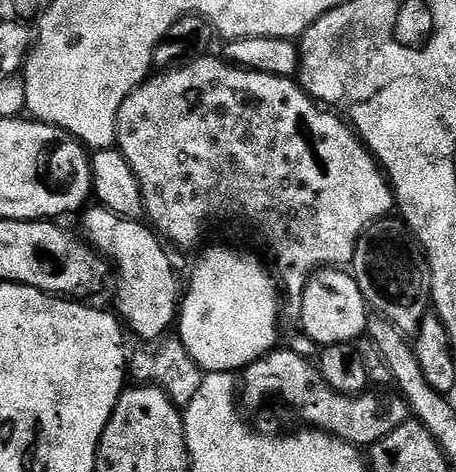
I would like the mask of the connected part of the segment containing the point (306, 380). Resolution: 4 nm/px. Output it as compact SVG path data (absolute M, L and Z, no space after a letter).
M275 348L263 358L258 358L240 374L240 406L247 415L258 414L262 422L270 422L275 418L279 427L294 428L301 425L306 428L322 430L326 434L336 436L345 442L351 442L359 448L369 448L376 445L392 428L400 428L411 417L410 406L404 400L390 402L387 406L366 406L365 397L353 394L338 394L322 379L322 373L309 357L296 353L293 348Z

